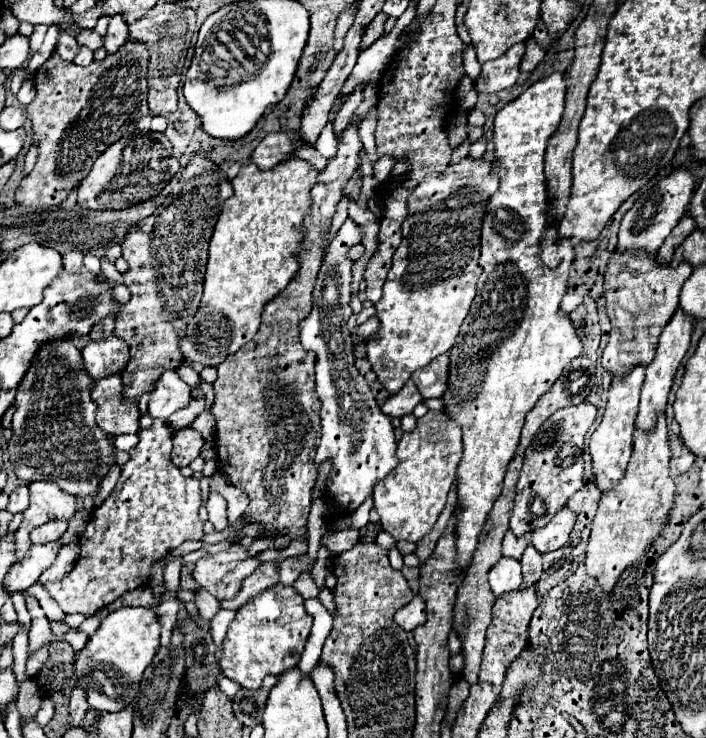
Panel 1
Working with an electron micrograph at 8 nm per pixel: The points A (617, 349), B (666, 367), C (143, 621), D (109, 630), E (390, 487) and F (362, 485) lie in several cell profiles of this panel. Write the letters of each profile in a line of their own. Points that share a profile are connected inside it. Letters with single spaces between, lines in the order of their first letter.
A
B
C D
E
F

